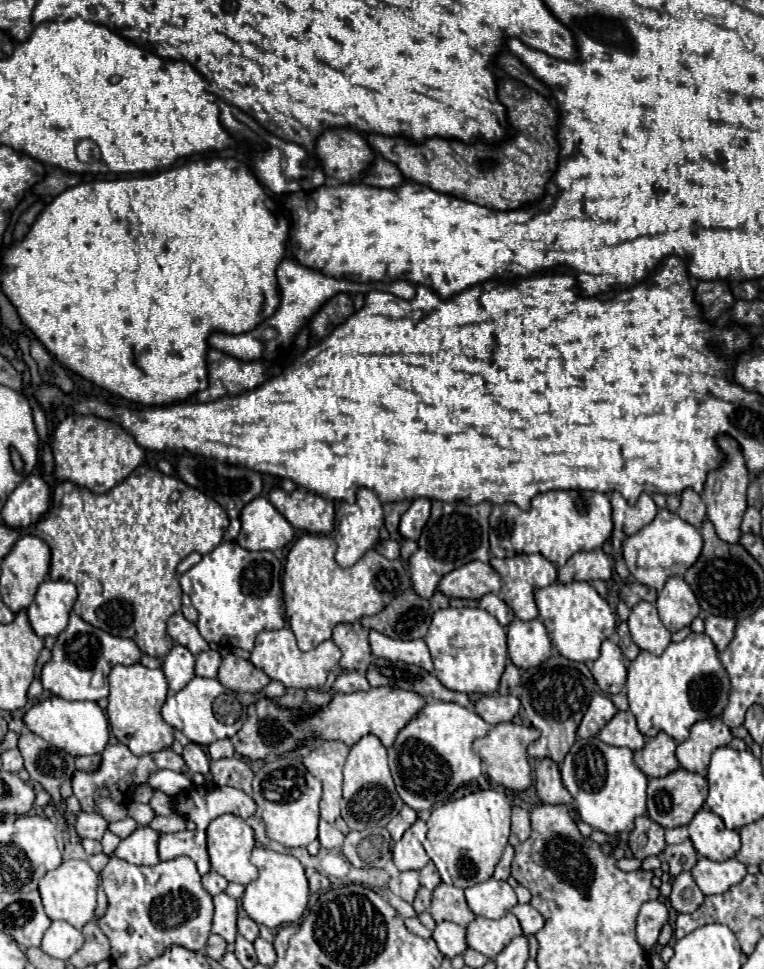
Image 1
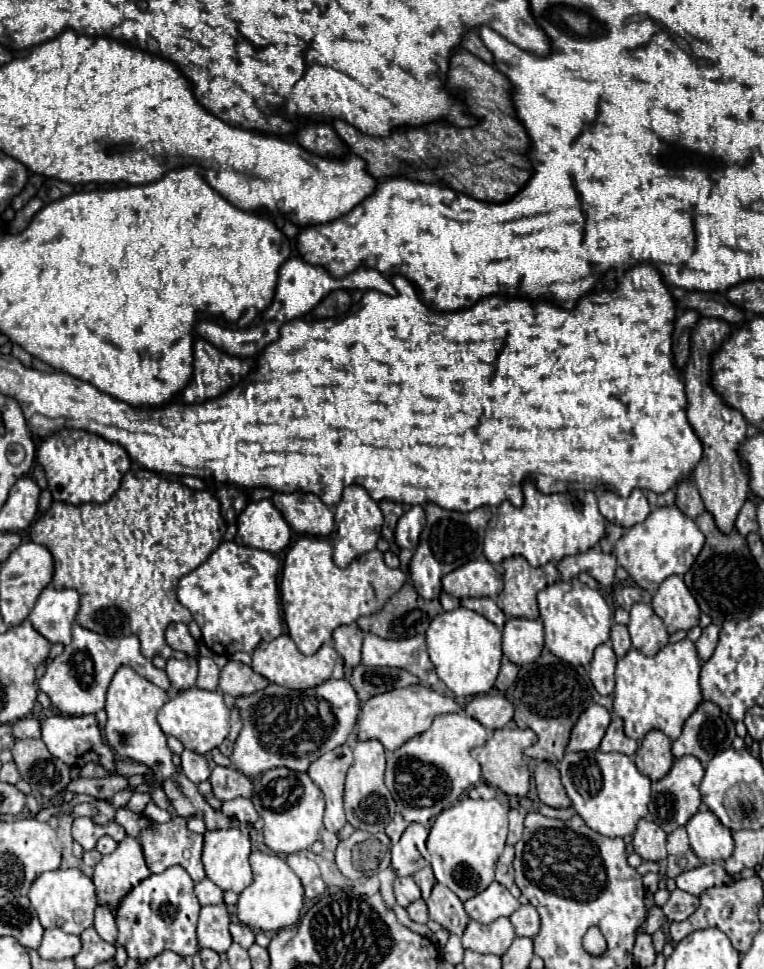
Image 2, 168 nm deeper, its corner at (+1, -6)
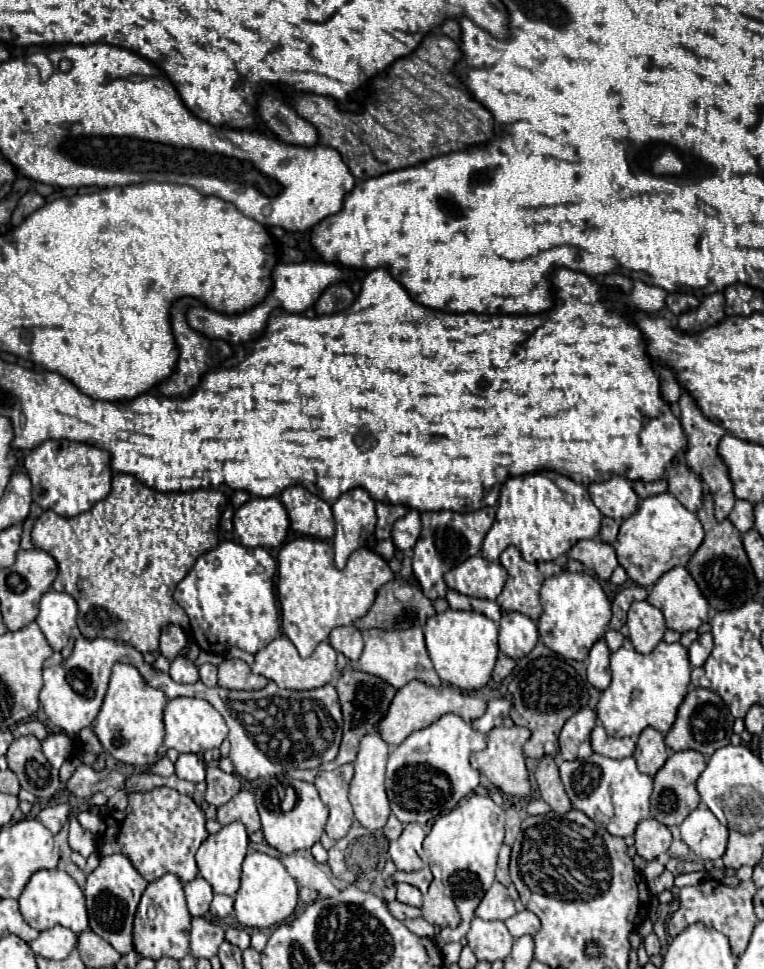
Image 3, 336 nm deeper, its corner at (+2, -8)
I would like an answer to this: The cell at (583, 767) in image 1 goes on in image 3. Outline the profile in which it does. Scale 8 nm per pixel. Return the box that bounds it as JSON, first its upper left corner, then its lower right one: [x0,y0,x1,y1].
[560,755,652,837]

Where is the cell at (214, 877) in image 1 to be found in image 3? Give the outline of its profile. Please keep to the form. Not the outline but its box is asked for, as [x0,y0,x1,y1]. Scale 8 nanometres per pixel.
[184,875,212,917]

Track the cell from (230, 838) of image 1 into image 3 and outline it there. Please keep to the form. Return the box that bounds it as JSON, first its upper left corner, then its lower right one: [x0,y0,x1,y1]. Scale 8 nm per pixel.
[196,821,248,895]

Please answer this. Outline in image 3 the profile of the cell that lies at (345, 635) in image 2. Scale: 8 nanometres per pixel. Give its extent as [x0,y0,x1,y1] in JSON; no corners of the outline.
[330,625,364,661]

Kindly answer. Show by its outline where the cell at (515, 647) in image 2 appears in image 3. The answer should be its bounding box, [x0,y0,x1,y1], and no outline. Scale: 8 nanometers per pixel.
[498,611,538,659]

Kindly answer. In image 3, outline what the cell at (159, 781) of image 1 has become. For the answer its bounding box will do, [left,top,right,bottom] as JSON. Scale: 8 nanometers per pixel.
[42,733,78,769]

